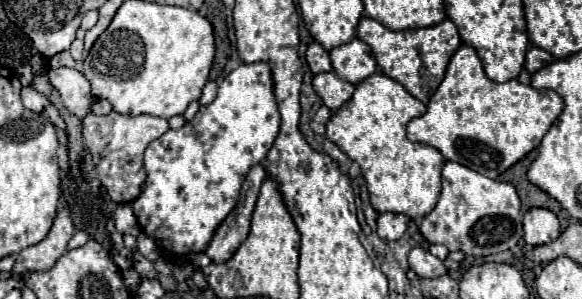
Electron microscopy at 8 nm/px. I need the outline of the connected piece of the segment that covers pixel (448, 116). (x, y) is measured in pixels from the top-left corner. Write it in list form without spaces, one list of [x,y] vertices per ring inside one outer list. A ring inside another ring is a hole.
[[[462,44],[452,56],[442,84],[430,98],[426,114],[414,118],[408,124],[408,138],[412,142],[422,142],[438,148],[444,154],[444,158],[450,162],[468,166],[470,170],[476,170],[488,178],[498,178],[510,166],[522,160],[528,152],[540,146],[544,134],[550,130],[550,126],[554,124],[554,120],[560,116],[562,110],[564,110],[564,100],[554,90],[536,90],[518,80],[508,80],[504,84],[492,82],[486,76],[482,68],[482,60],[478,58],[476,50],[468,44]]]

